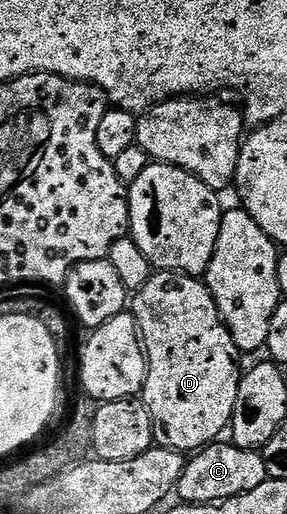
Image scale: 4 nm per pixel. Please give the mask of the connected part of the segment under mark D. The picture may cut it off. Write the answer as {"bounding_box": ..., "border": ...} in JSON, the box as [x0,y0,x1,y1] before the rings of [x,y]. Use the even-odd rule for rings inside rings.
{"bounding_box":[131,271,243,453],"border":[[[157,271],[147,285],[140,287],[132,296],[131,314],[137,319],[141,341],[145,344],[145,360],[149,362],[143,402],[151,413],[154,444],[182,453],[196,453],[218,442],[233,422],[243,367],[237,364],[237,346],[235,341],[231,341],[231,333],[222,321],[208,287],[192,275],[183,275],[179,271]]]}

